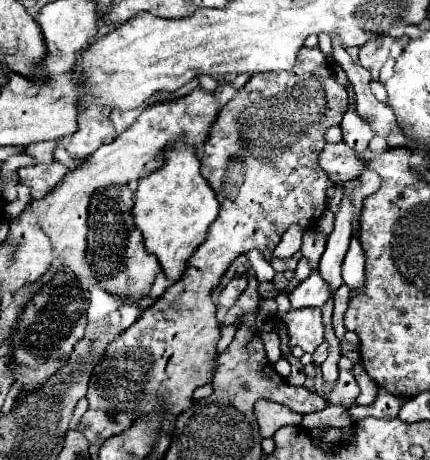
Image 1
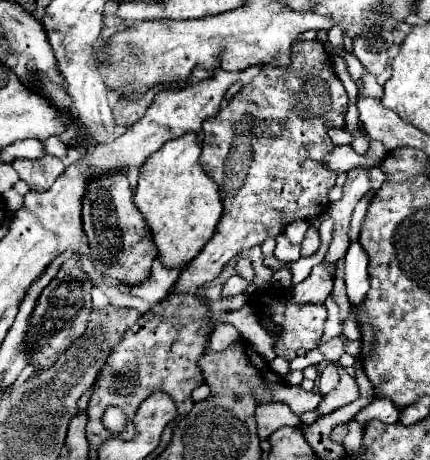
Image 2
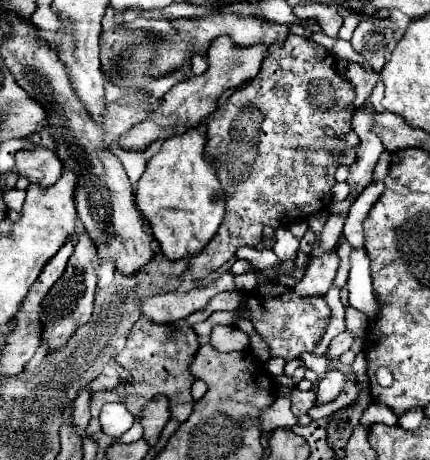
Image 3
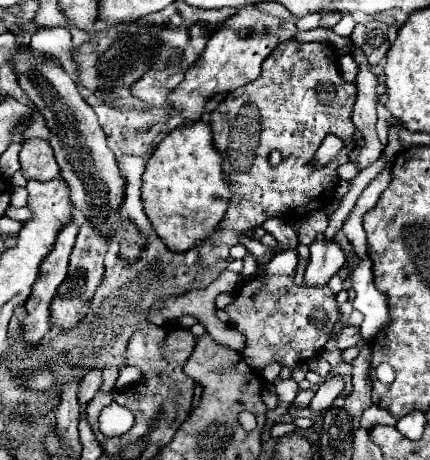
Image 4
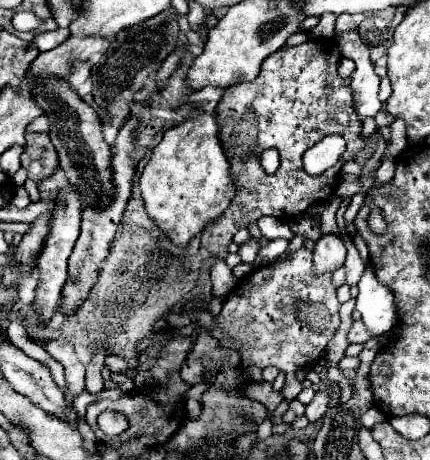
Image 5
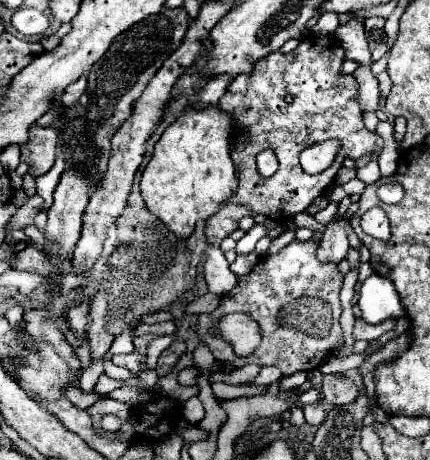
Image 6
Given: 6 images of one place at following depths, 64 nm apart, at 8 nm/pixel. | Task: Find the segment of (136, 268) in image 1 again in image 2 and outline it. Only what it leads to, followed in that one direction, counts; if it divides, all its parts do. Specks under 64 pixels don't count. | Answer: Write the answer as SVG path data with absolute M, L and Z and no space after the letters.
M118 170L92 178L86 184L86 194L82 198L82 222L90 242L90 256L102 262L104 272L122 284L138 284L146 280L152 260L158 256L152 236L148 234L148 224L134 206L132 196L134 192L128 176L124 170Z

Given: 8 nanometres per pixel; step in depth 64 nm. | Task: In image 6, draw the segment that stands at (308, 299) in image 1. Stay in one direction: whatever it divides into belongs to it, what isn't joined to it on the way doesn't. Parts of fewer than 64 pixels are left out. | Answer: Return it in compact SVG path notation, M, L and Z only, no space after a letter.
M340 216L340 218L334 218L326 230L324 230L324 236L320 240L320 260L334 260L336 264L346 258L346 252L348 252L348 222L346 222L346 216Z

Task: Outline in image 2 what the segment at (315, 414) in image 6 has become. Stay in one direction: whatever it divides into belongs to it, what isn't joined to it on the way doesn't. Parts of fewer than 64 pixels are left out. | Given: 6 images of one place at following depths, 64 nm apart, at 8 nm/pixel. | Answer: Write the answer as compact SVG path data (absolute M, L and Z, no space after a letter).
M328 364L322 368L320 378L318 378L318 388L320 388L320 396L328 396L340 382L340 374L336 370L334 364Z

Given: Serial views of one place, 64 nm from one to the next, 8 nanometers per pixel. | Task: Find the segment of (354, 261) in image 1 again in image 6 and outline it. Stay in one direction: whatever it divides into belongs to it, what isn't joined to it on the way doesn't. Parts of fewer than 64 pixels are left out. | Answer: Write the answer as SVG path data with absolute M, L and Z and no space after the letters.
M372 274L362 282L358 306L360 306L362 318L370 324L386 320L390 316L400 318L406 314L392 280L378 274Z

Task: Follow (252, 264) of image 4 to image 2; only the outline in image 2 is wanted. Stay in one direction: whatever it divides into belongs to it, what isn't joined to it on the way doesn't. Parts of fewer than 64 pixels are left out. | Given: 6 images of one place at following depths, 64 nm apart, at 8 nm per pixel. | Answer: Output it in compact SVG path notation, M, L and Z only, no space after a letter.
M232 276L232 278L228 278L228 282L226 282L226 284L224 284L224 288L222 288L222 296L242 294L242 292L246 292L246 290L248 290L248 286L250 286L250 282L248 282L248 280L244 280L242 276Z

